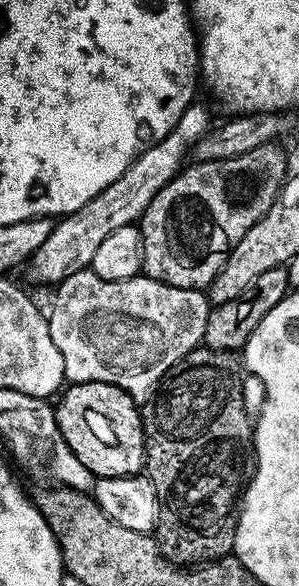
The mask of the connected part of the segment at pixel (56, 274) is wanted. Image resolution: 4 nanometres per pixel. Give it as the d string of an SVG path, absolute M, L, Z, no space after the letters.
M200 102L190 104L188 110L175 122L175 126L157 144L152 144L148 150L137 157L127 170L107 190L95 194L87 206L75 210L67 217L58 219L53 225L51 234L47 234L47 242L35 250L31 264L37 267L37 276L45 284L56 286L62 280L71 278L71 274L83 272L89 268L91 258L95 258L95 250L99 250L103 238L119 230L119 226L137 224L141 215L151 206L151 198L176 178L186 163L187 157L192 153L193 147L210 131L209 112Z

